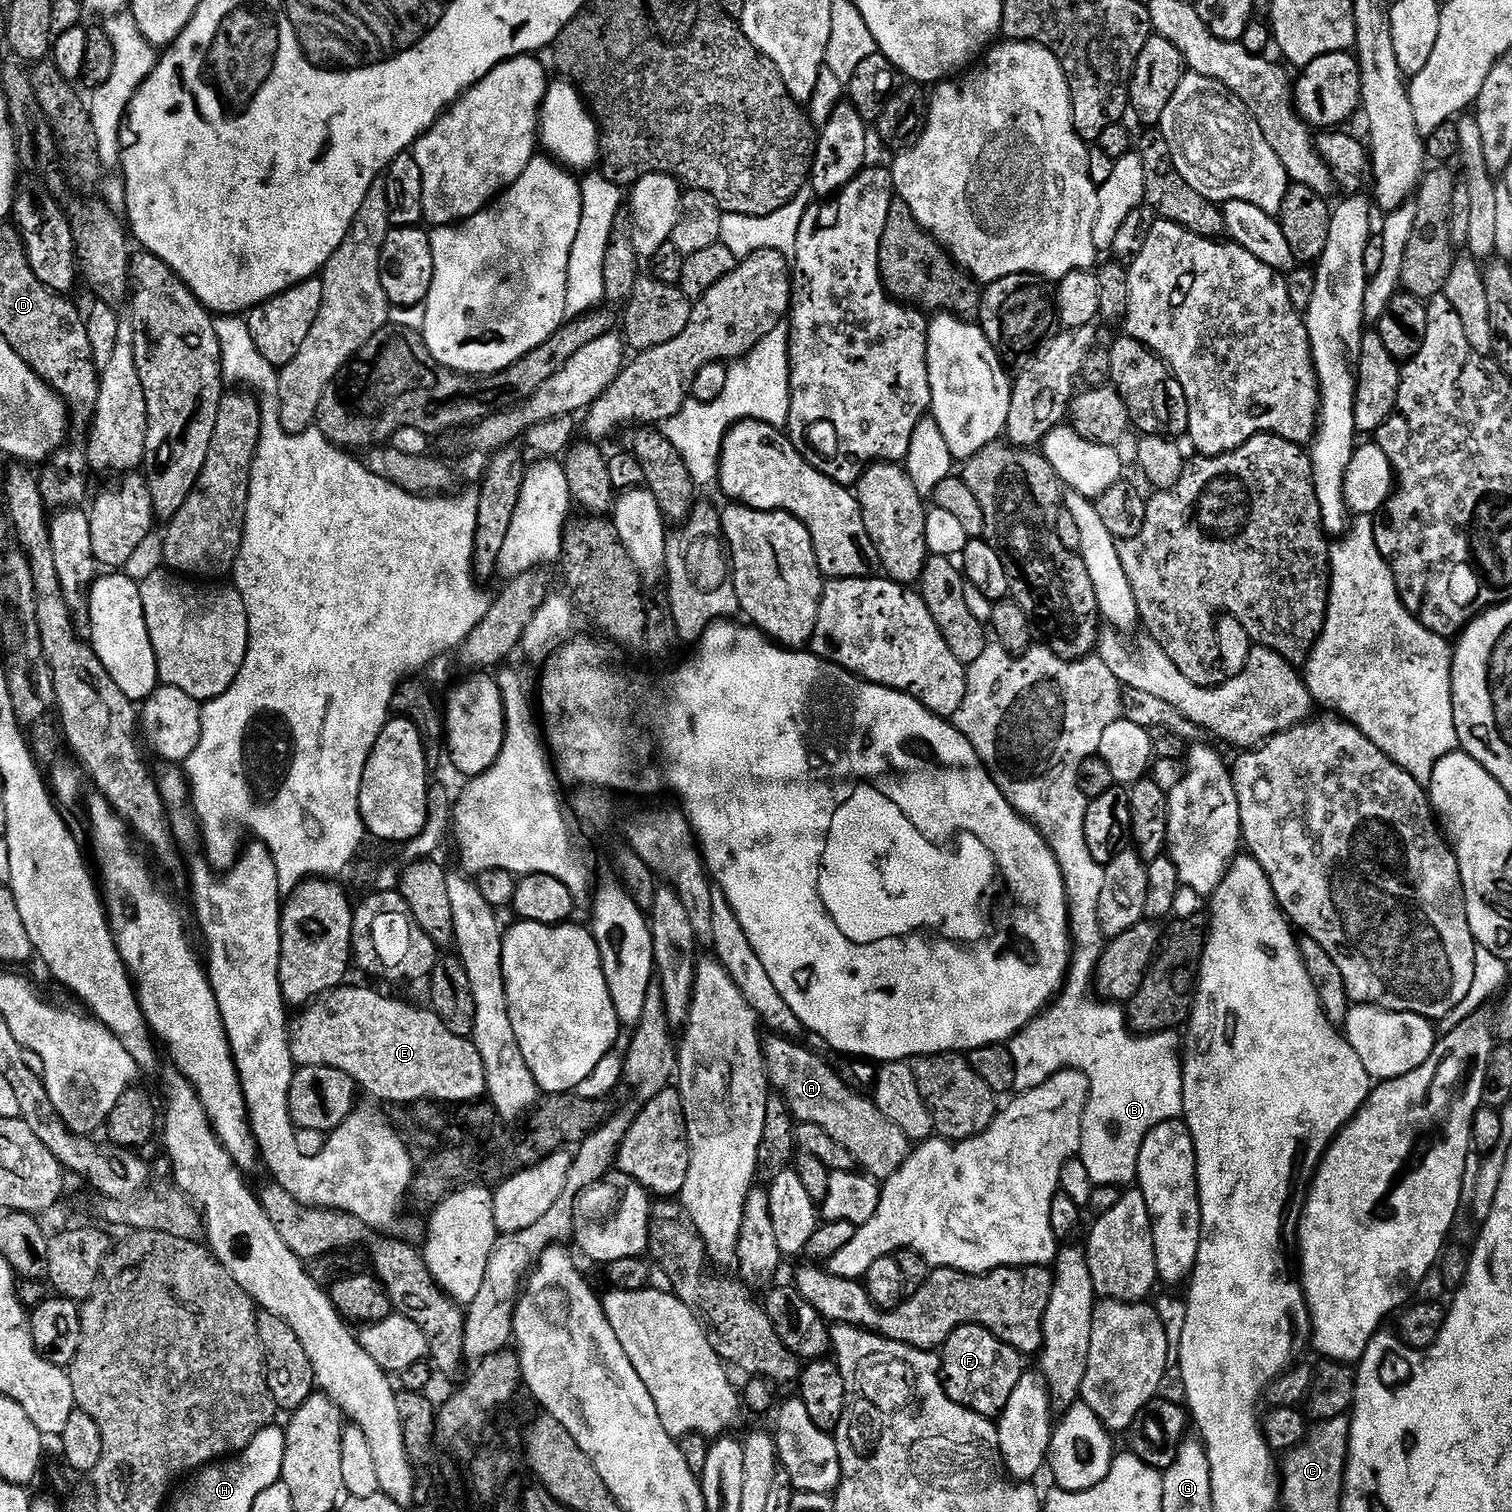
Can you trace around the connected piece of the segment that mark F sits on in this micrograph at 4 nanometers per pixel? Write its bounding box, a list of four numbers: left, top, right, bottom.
[942,1324,1026,1417]

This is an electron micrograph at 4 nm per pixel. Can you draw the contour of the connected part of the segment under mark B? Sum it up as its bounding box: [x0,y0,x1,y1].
[954,642,1184,1186]

